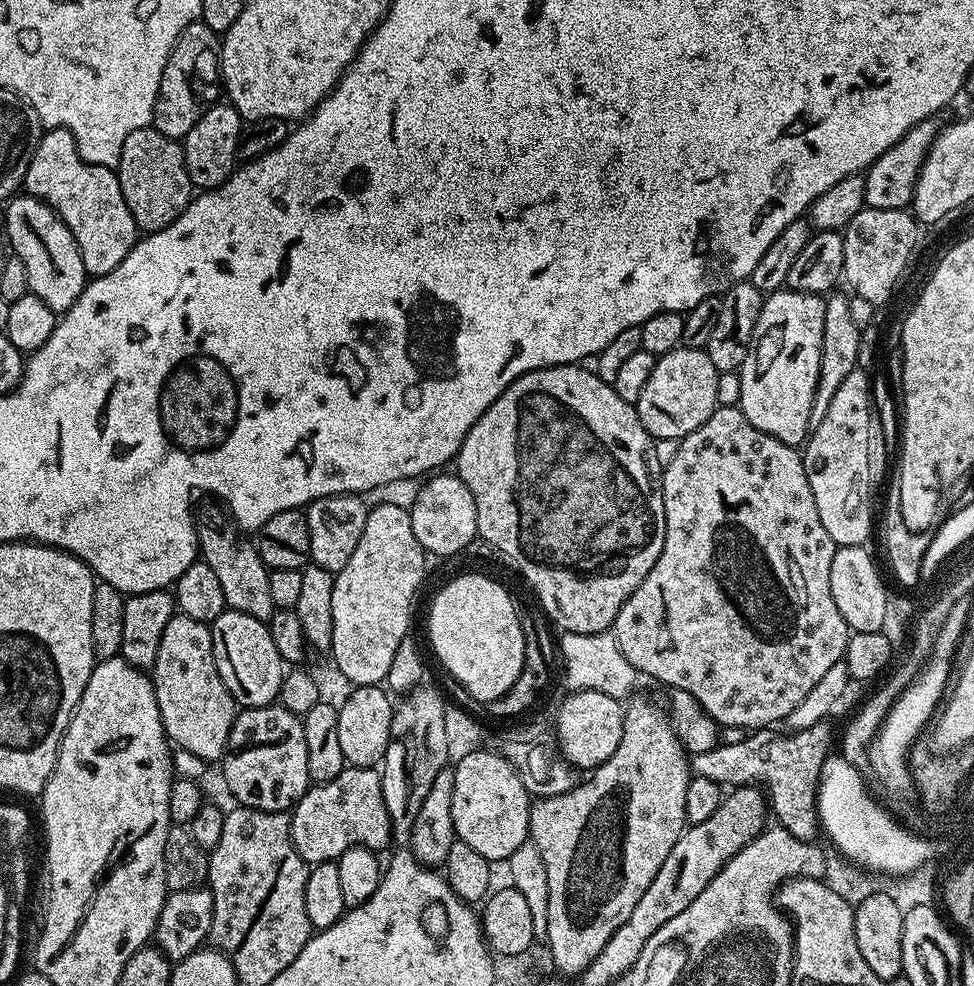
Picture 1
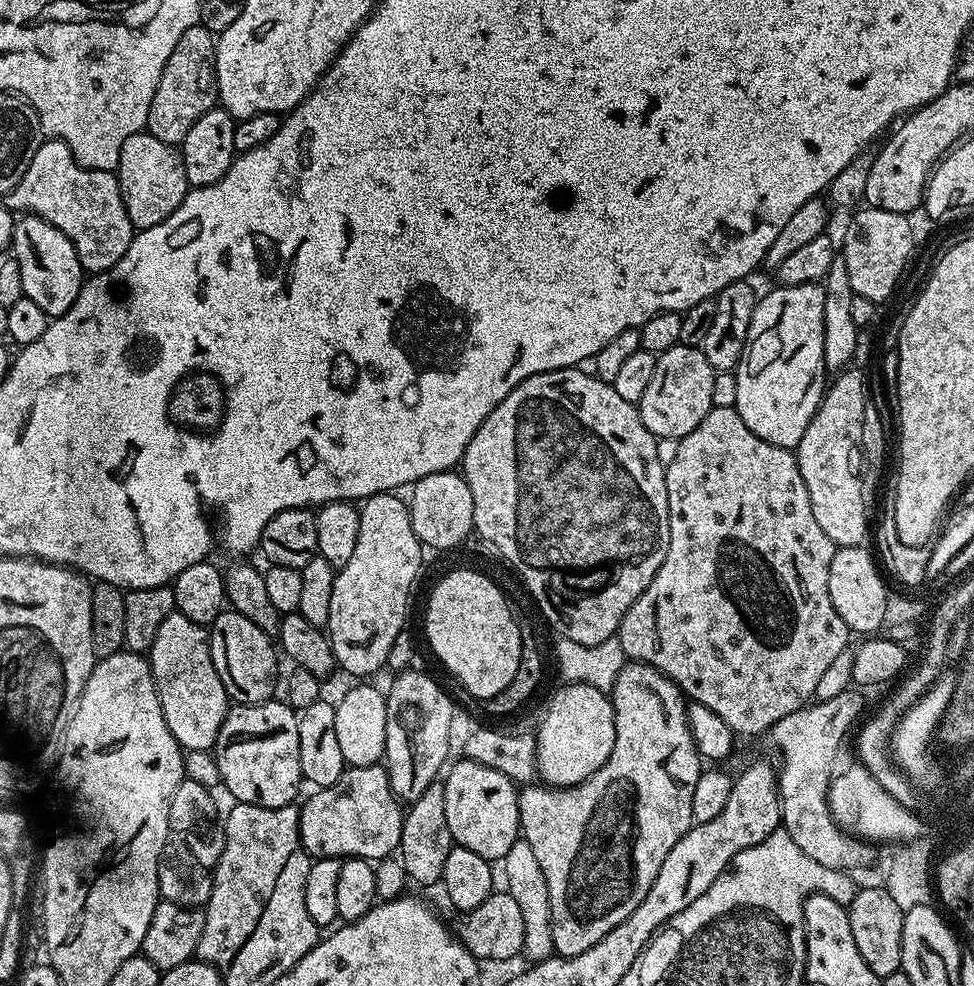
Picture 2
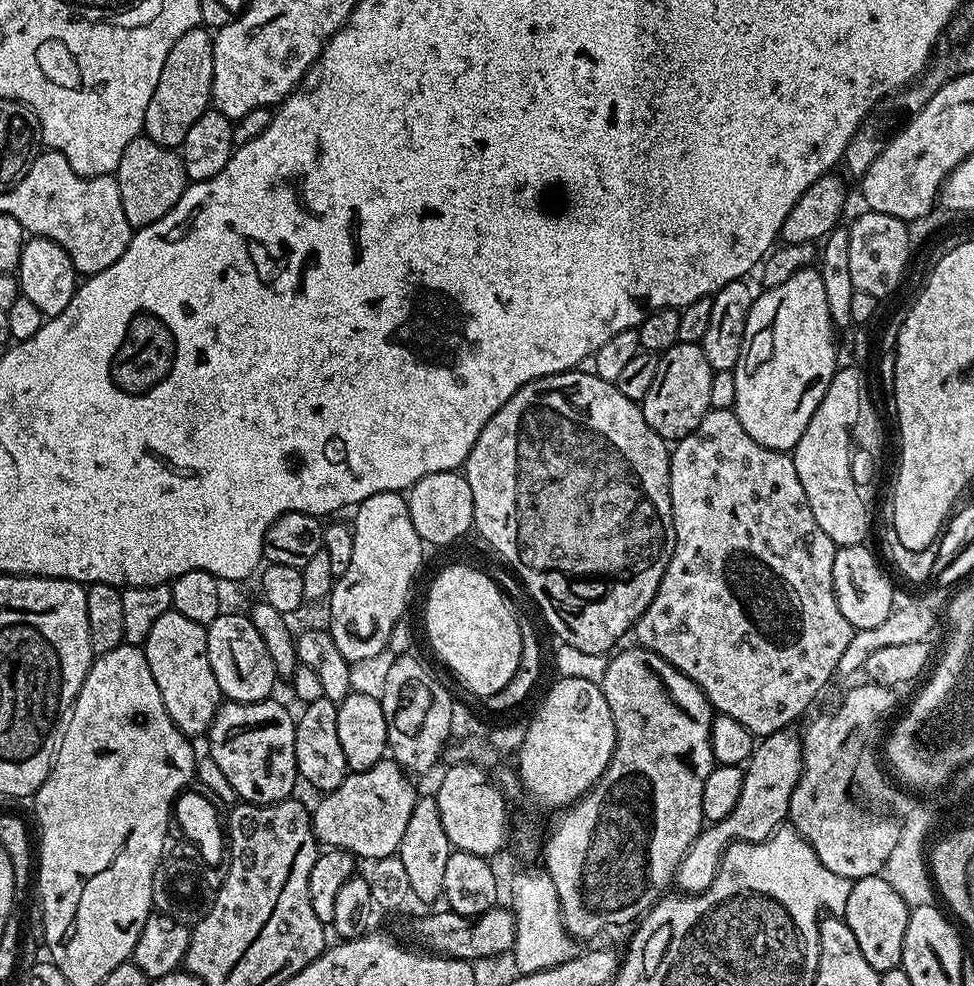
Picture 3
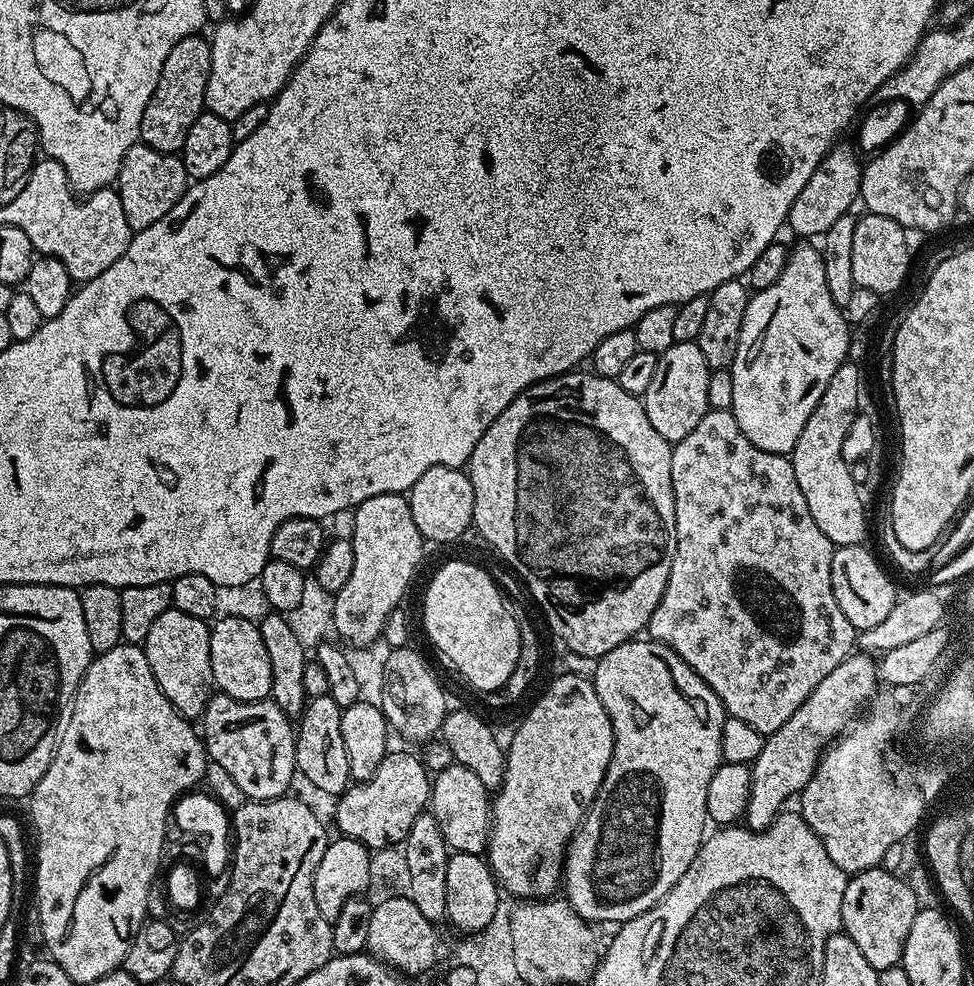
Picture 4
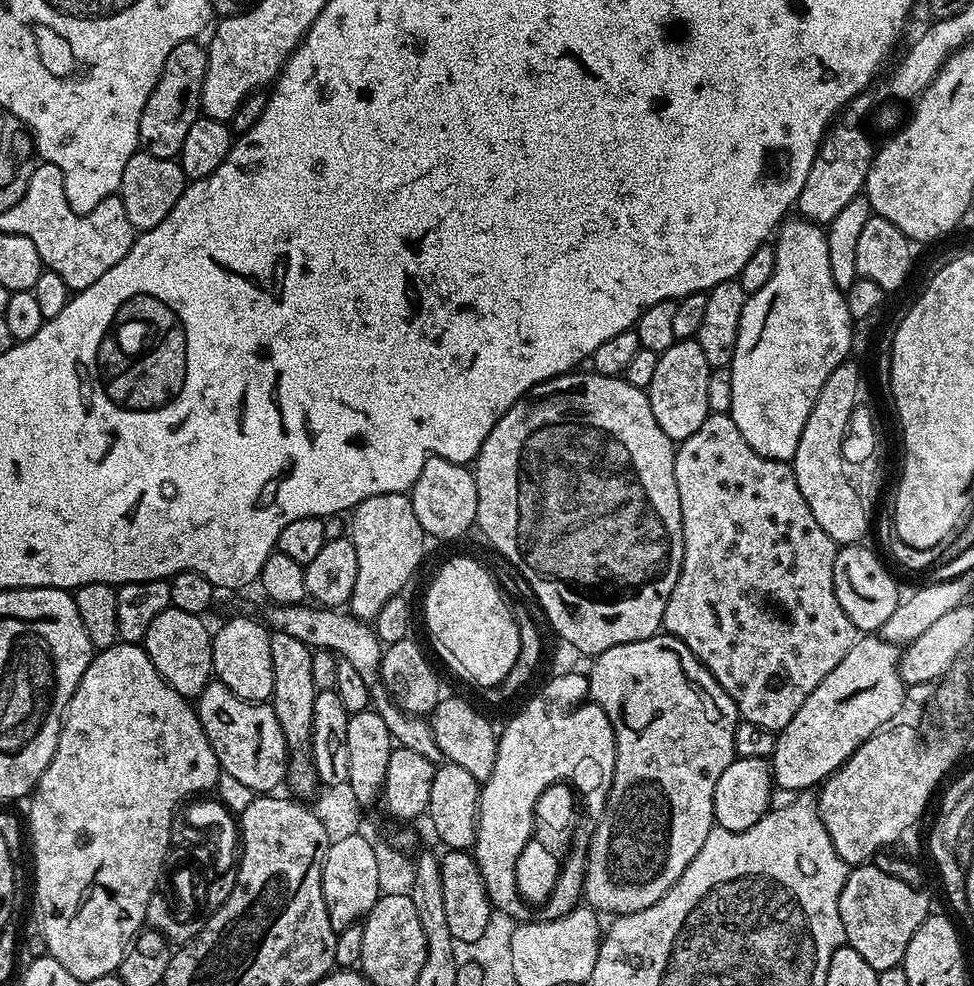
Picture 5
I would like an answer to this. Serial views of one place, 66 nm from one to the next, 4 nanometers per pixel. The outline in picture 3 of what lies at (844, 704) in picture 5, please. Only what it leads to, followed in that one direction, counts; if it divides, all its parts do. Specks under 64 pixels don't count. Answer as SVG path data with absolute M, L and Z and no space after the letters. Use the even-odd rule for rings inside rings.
M785 730L763 737L757 743L752 756L748 759L744 781L742 782L742 794L738 798L738 806L734 806L734 810L730 810L730 814L726 818L709 823L701 831L699 838L690 846L690 850L681 858L680 865L676 867L675 887L680 887L677 889L684 894L705 892L710 886L710 882L714 882L716 871L720 869L720 860L724 857L724 852L729 844L735 844L738 840L753 844L773 836L776 833L776 829L788 820L788 800L798 786L798 778L803 768L804 745L797 733L795 736L792 730Z

